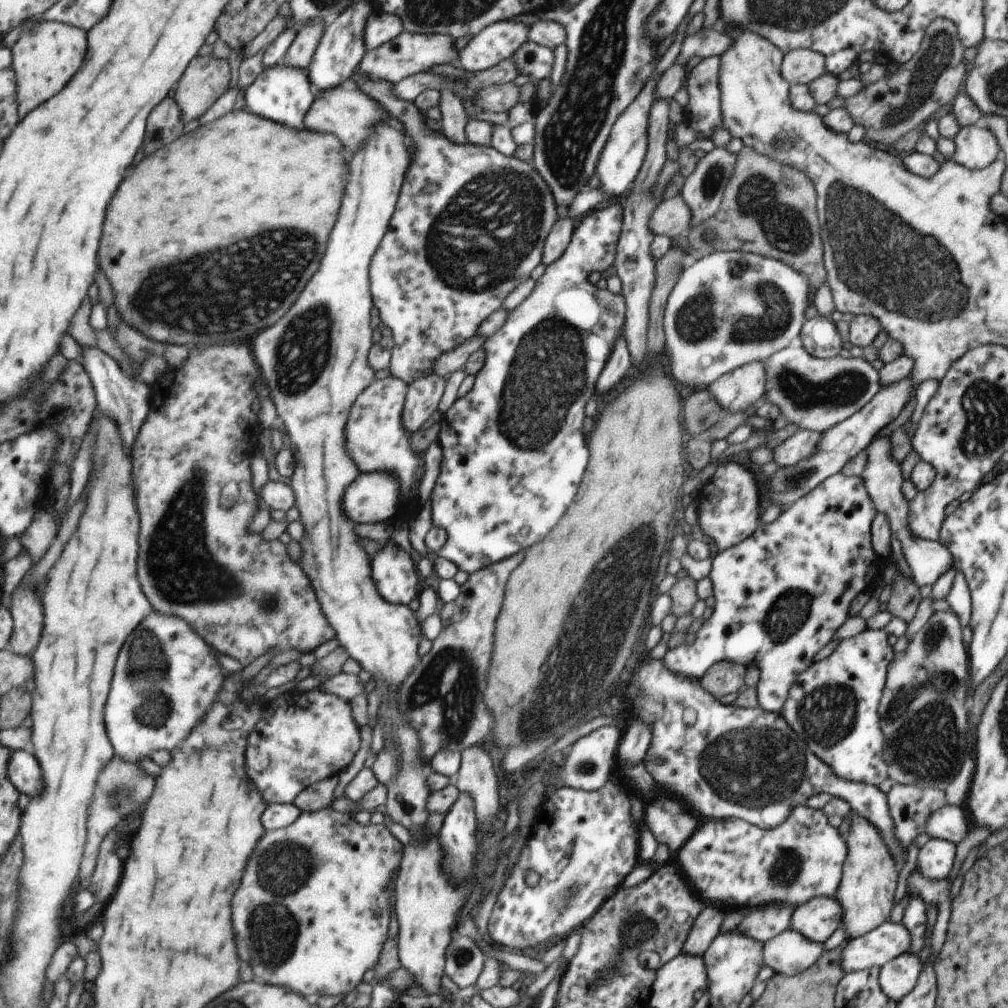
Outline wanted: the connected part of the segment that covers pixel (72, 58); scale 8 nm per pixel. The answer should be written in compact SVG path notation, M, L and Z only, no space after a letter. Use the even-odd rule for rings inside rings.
M42 21L32 32L25 32L13 46L14 64L19 78L20 114L26 118L40 104L58 96L80 72L88 56L88 32L62 21Z

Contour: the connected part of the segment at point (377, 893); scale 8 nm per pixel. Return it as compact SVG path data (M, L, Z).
M332 807L320 812L305 812L294 824L288 828L278 829L276 832L266 832L260 846L256 848L256 854L252 854L248 870L244 874L244 882L234 898L234 914L236 914L236 940L240 942L240 956L244 962L252 962L256 976L270 982L286 986L298 994L312 996L340 996L356 990L366 970L374 968L380 960L380 954L384 950L384 944L388 940L390 930L390 878L392 872L398 868L400 858L400 842L388 832L384 823L369 825L356 824L355 814L336 811Z

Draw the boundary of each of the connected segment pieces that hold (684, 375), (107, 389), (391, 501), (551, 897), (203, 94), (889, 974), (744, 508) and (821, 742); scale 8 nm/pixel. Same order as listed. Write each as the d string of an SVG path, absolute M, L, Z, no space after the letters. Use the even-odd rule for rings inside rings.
M715 251L684 267L667 298L663 330L670 374L684 386L708 386L747 363L765 362L800 334L808 278L780 260Z
M86 346L84 348L84 358L86 358L84 368L90 372L92 377L100 410L104 412L104 416L118 422L126 448L134 450L134 444L138 442L140 430L142 430L142 426L146 424L146 420L152 412L152 388L148 384L140 382L140 380L130 378L123 365L105 350L94 348L94 346L92 348Z
M364 472L344 496L344 512L354 522L387 522L399 510L398 478L382 472Z
M612 777L604 790L586 792L562 786L549 792L531 824L532 834L526 840L520 856L508 874L503 888L497 896L495 906L488 922L488 933L501 948L534 948L544 942L554 942L558 938L566 938L576 928L580 928L586 920L594 917L622 886L624 878L634 870L638 862L638 824L632 820L632 802L622 784ZM528 872L536 872L540 876L536 886L526 882Z
M209 54L192 62L184 82L178 86L178 102L184 114L184 122L202 118L230 89L232 68L228 59Z
M909 950L879 968L880 988L890 1000L902 1001L916 988L922 972L920 960Z
M726 462L720 465L713 476L698 490L692 515L699 519L699 526L710 536L719 551L744 542L755 534L758 526L758 490L752 474L742 464Z
M866 629L852 638L842 639L830 656L812 664L796 678L796 682L790 688L790 696L781 710L788 726L796 730L796 734L800 734L820 760L831 766L832 772L842 780L878 787L888 778L886 762L882 758L886 740L880 728L878 704L885 688L886 668L890 660L892 648L886 642L884 629Z

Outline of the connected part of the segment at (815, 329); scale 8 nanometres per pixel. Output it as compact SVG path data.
M815 314L803 328L804 348L819 359L834 358L844 354L842 338L831 317Z

